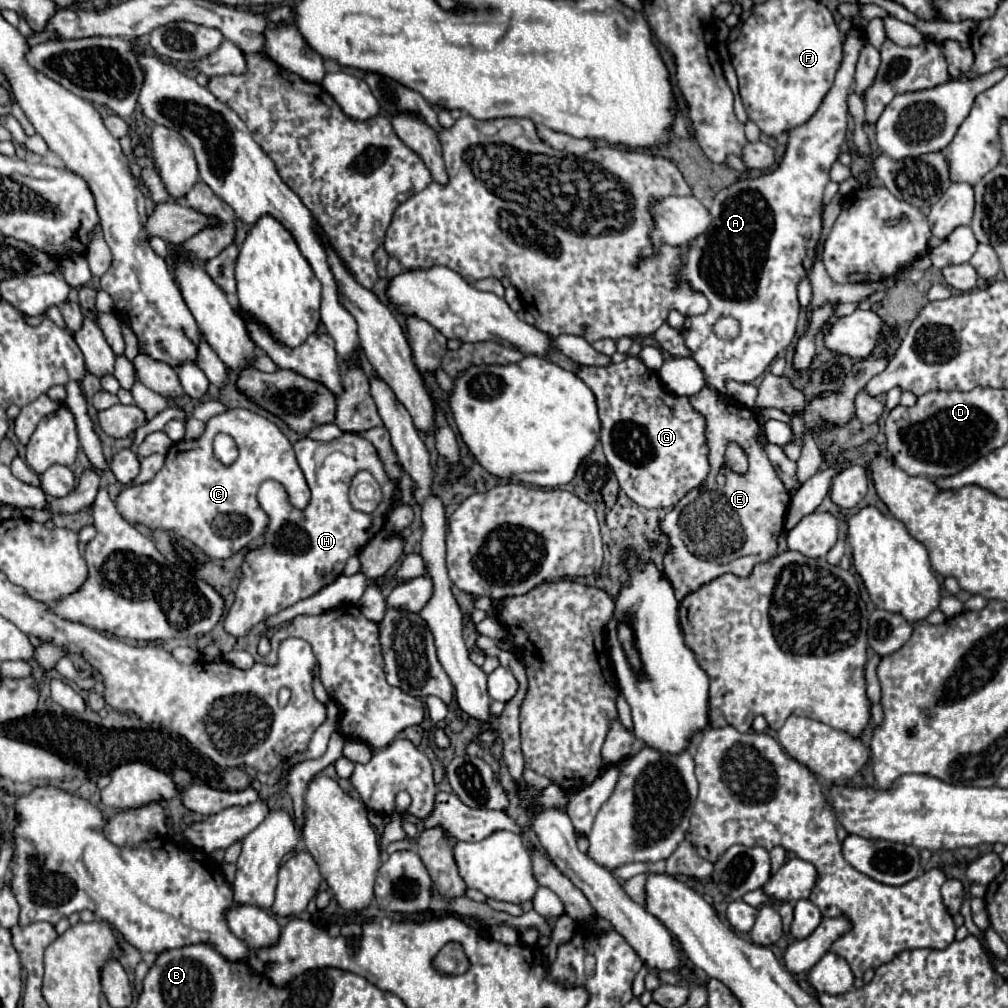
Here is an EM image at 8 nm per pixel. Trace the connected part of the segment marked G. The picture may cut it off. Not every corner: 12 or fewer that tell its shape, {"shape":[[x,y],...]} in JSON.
{"shape":[[635,356],[579,366],[625,494],[675,506],[705,420]]}

